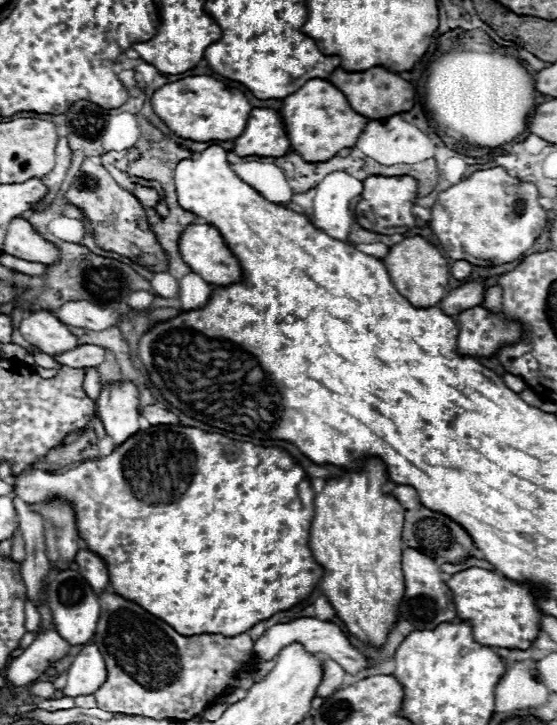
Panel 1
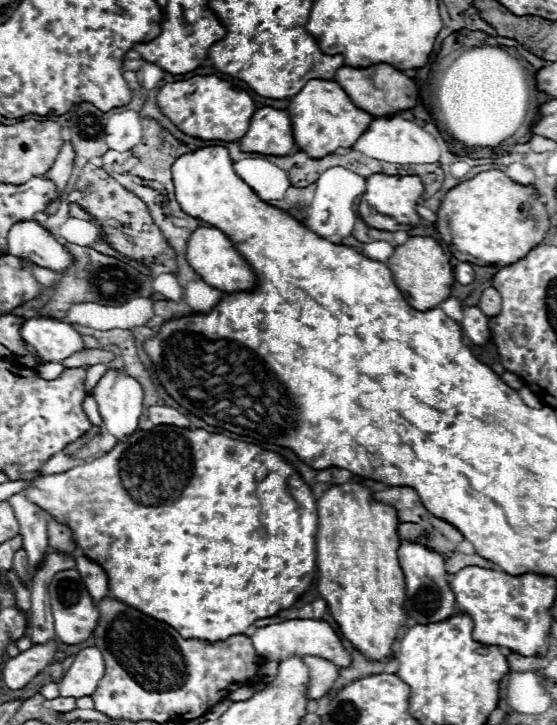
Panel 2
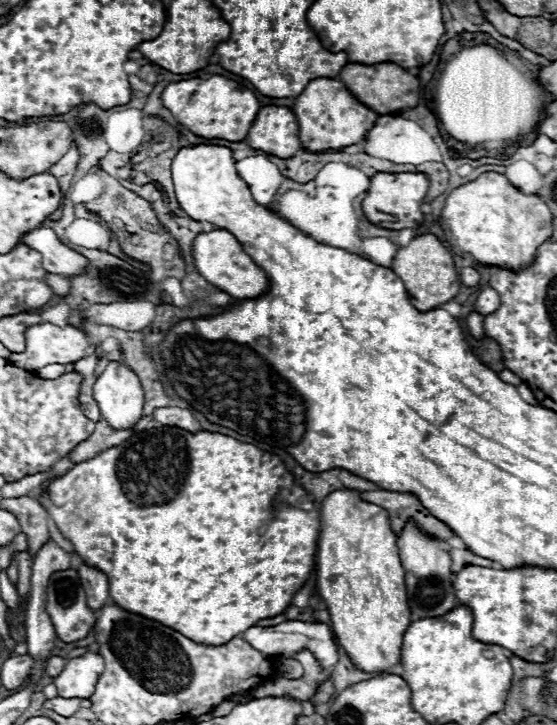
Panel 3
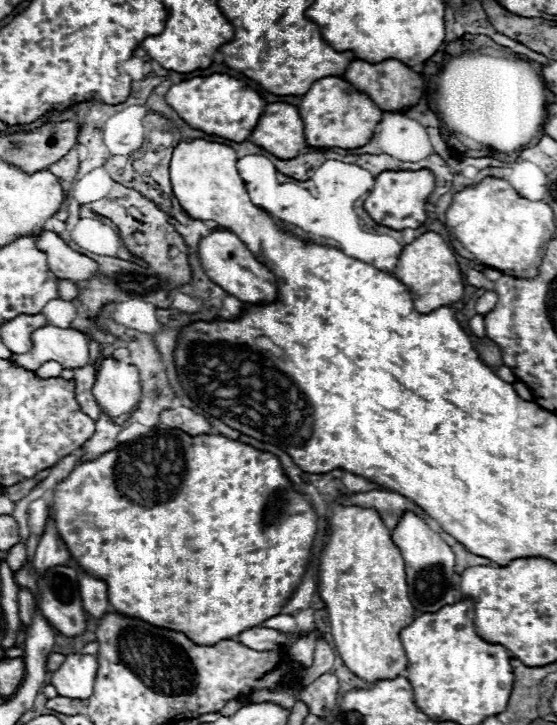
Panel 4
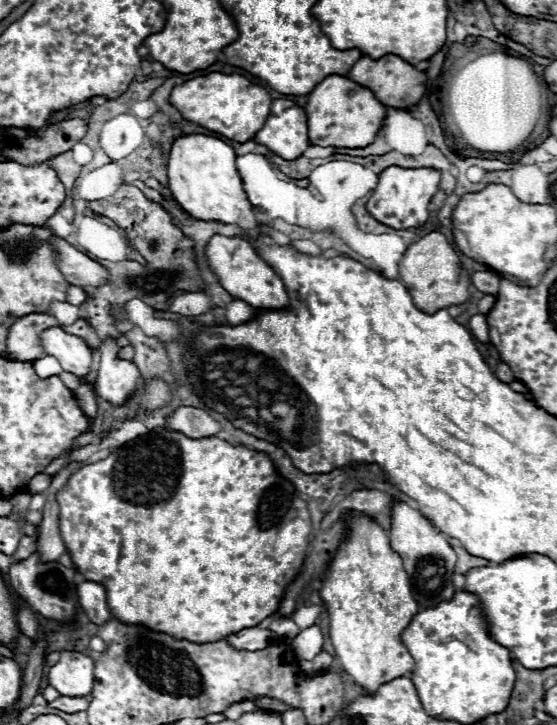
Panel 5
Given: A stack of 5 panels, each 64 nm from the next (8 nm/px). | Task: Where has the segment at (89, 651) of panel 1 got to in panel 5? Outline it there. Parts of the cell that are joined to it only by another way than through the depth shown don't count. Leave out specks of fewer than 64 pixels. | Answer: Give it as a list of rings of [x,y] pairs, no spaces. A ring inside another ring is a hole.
[[[60,652],[60,660],[48,672],[48,682],[62,696],[88,696],[94,684],[94,660],[80,652]]]

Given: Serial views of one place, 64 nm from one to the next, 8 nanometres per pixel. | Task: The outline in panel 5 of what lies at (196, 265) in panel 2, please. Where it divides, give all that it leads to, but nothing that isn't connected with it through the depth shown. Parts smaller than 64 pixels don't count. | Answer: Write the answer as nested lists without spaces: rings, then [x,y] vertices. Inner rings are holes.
[[[214,234],[206,244],[206,258],[208,266],[218,276],[222,288],[230,292],[234,298],[244,300],[254,308],[266,308],[266,310],[288,306],[288,296],[280,276],[254,252],[254,248],[244,238]]]

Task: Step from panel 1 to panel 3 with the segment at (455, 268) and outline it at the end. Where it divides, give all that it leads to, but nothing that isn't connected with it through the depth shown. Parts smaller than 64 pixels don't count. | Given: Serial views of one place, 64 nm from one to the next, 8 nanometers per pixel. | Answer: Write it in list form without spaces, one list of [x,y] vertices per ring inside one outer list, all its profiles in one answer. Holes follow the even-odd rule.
[[[470,266],[460,268],[460,270],[458,270],[458,276],[460,276],[460,282],[462,282],[464,286],[476,286],[476,284],[480,282],[480,274],[478,274],[474,268],[470,268]]]

